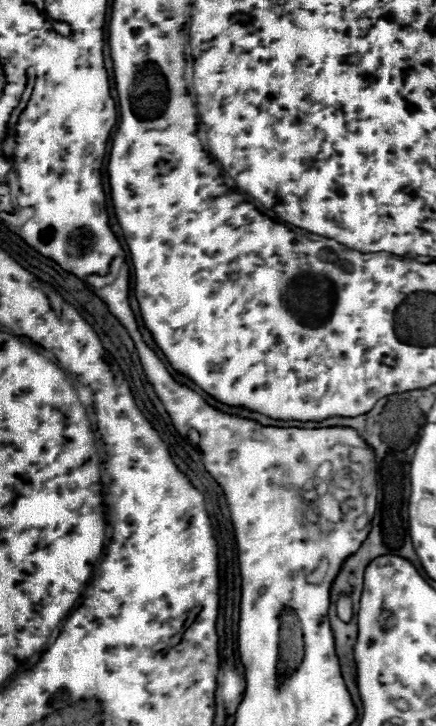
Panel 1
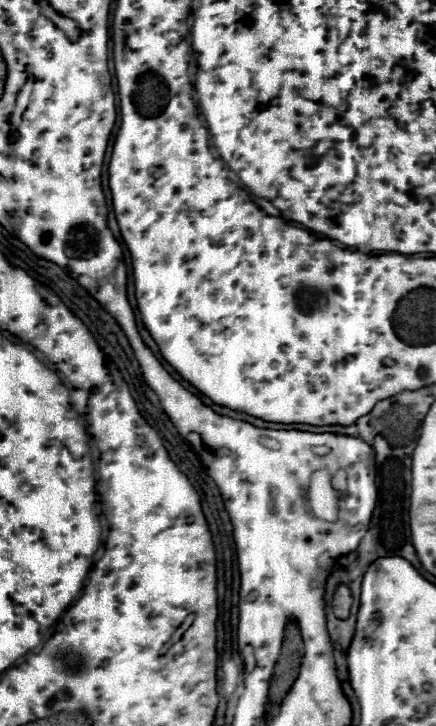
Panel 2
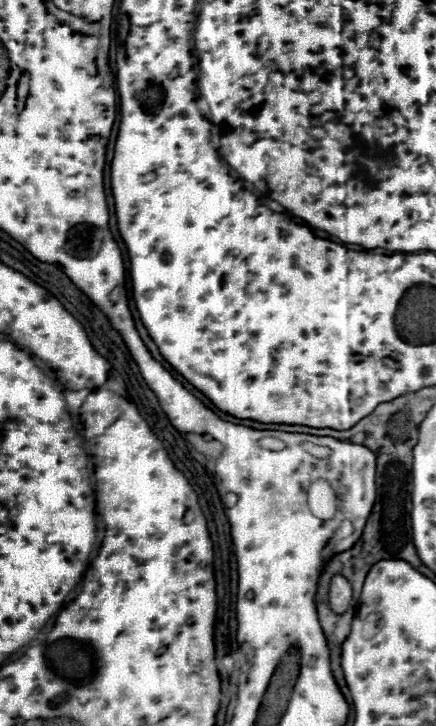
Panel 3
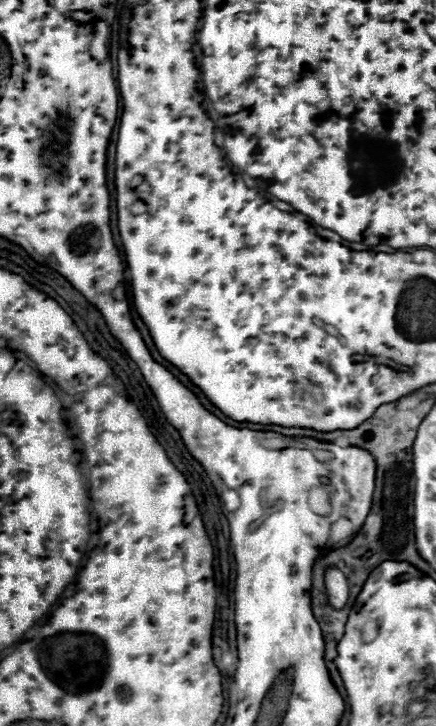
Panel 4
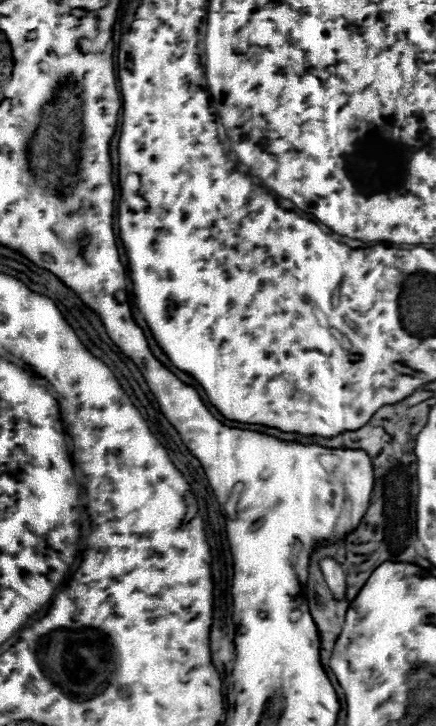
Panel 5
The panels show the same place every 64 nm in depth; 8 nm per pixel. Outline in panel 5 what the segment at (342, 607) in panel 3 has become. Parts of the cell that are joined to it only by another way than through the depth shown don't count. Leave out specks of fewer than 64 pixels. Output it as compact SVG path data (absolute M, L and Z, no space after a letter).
M324 558L320 562L320 568L322 568L324 580L326 580L326 584L328 584L334 600L344 600L344 596L346 596L346 576L344 576L340 564L336 560Z

